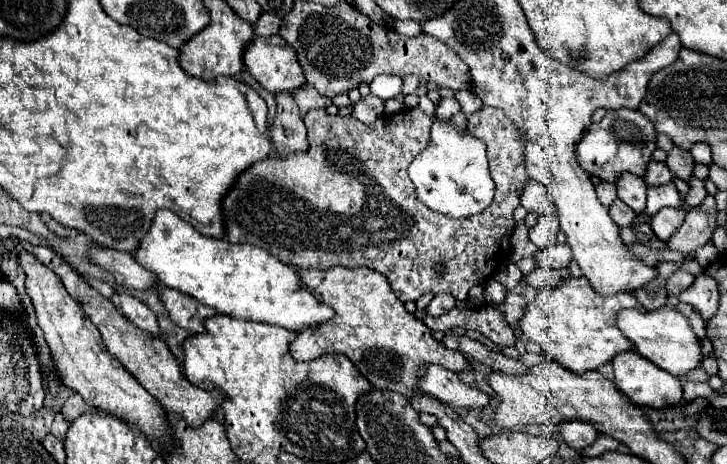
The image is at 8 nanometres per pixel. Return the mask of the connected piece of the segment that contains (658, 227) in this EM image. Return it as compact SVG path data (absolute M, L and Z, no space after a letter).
M664 207L664 209L660 209L660 211L652 217L650 225L652 225L652 229L654 229L654 233L656 233L656 237L658 237L660 241L668 241L668 237L670 237L676 229L680 229L680 225L684 223L684 217L686 217L686 209Z

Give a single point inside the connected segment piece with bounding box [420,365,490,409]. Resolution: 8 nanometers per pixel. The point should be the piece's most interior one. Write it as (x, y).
(437, 382)

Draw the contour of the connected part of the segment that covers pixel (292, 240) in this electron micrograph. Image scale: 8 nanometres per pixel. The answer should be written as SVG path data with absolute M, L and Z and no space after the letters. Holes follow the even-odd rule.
M484 107L480 115L482 119L498 119L498 143L488 143L486 147L496 195L490 207L478 215L452 219L442 213L434 213L432 209L424 209L418 201L416 189L408 179L408 165L422 149L428 147L432 119L424 115L422 109L402 109L396 115L378 117L370 125L356 121L354 117L328 115L324 109L312 109L303 119L310 149L304 153L292 153L292 157L286 159L268 157L258 161L240 175L232 191L224 197L226 241L260 245L296 269L322 271L336 265L376 269L390 281L402 303L416 301L428 291L446 291L452 293L456 301L464 301L474 285L488 281L510 257L510 237L516 229L512 213L520 205L524 183L530 179L524 169L524 141L516 125L494 107ZM334 215L342 217L346 223L334 223ZM436 261L442 261L446 267L442 277L438 277L432 269Z

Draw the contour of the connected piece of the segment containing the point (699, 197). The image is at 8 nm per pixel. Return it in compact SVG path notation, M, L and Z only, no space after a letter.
M692 177L692 179L688 181L688 185L690 185L690 193L686 195L686 203L688 203L690 207L696 207L696 205L700 205L700 203L704 201L704 197L708 195L708 193L706 193L706 187L704 187L704 183L702 183L700 179L696 179L696 177Z

